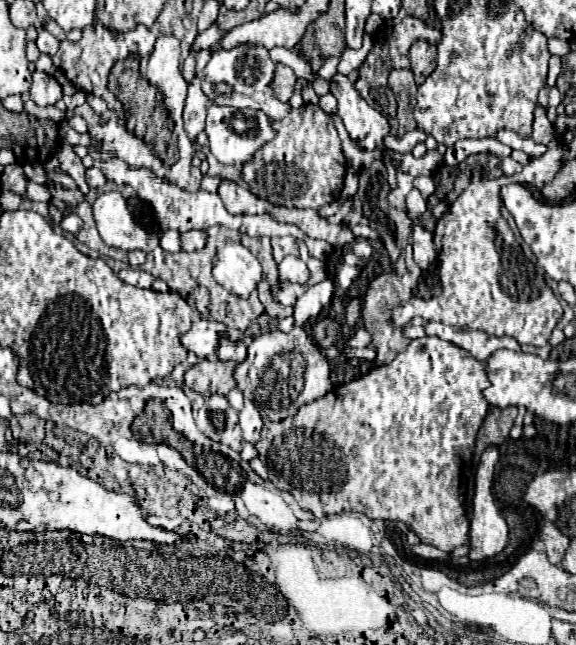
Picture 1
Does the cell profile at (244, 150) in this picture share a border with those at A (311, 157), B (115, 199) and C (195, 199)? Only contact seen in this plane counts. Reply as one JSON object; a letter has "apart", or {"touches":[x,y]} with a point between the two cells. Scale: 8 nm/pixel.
{"A":{"touches":[262,144]},"B":"apart","C":"apart"}

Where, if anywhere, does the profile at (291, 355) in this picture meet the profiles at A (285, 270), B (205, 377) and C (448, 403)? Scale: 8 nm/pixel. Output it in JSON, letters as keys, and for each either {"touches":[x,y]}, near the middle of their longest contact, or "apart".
{"A":"apart","B":{"touches":[233,375]},"C":{"touches":[299,408]}}

